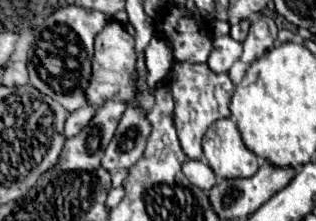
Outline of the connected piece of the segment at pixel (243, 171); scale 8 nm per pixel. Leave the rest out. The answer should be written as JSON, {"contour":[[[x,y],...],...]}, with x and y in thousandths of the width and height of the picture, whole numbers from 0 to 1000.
{"contour":[[[693,538],[655,584],[642,692],[674,783],[699,810],[801,801],[820,765],[813,701],[775,665],[737,538]]]}

